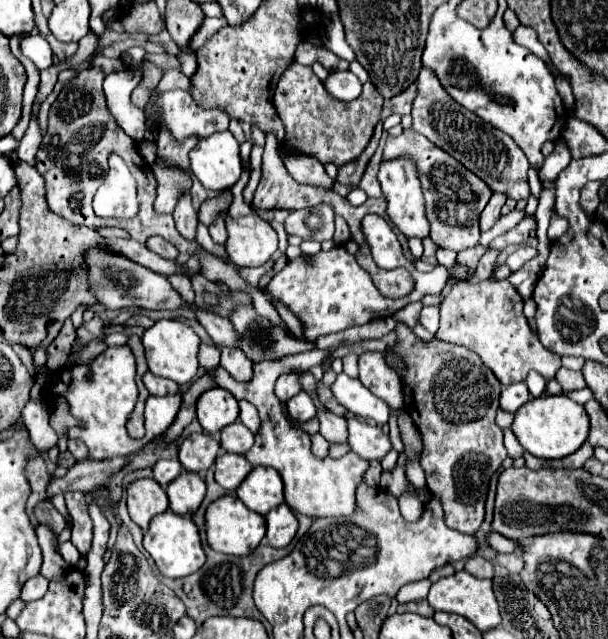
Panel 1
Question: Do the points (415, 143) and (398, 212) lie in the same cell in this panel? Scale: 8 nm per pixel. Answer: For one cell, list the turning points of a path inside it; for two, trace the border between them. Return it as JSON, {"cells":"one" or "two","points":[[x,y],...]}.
{"cells":"two","points":[[383,161],[392,160],[404,153],[415,161],[422,184],[423,196],[425,197],[426,215],[431,223],[430,236]]}

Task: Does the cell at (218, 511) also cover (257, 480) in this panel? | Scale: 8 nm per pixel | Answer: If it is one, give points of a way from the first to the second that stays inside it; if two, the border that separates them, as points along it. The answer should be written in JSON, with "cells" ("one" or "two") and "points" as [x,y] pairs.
{"cells":"two","points":[[234,494],[243,501],[243,504],[249,510],[262,514],[265,517]]}

